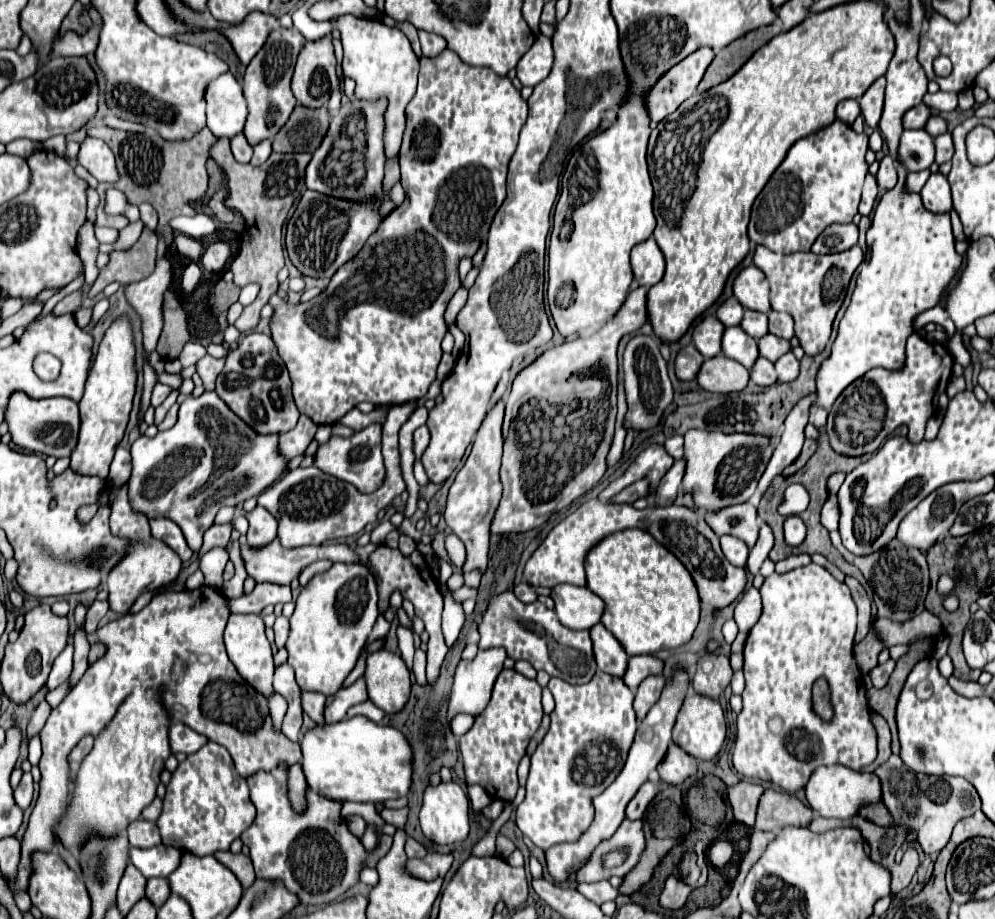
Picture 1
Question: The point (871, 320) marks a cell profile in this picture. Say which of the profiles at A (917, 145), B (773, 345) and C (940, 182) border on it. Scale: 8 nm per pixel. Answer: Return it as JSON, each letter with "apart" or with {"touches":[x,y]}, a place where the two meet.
{"A":{"touches":[903,166]},"B":"apart","C":{"touches":[928,209]}}

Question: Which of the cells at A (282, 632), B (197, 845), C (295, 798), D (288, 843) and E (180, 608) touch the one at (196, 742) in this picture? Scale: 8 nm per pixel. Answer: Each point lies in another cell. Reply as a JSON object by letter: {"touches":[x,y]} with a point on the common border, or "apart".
{"A":"apart","B":{"touches":[198,749]},"C":"apart","D":"apart","E":{"touches":[192,729]}}

